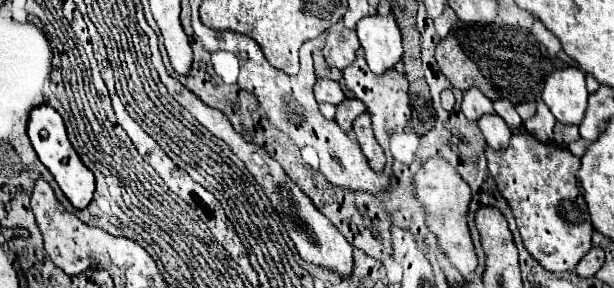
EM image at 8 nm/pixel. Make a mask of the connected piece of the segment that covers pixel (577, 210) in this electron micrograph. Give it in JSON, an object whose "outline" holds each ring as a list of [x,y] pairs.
{"outline":[[[515,133],[507,149],[495,151],[487,147],[485,157],[501,195],[507,199],[515,215],[525,249],[547,271],[573,271],[581,257],[591,249],[593,235],[587,205],[575,179],[579,159],[567,149],[535,141],[529,133]]]}

